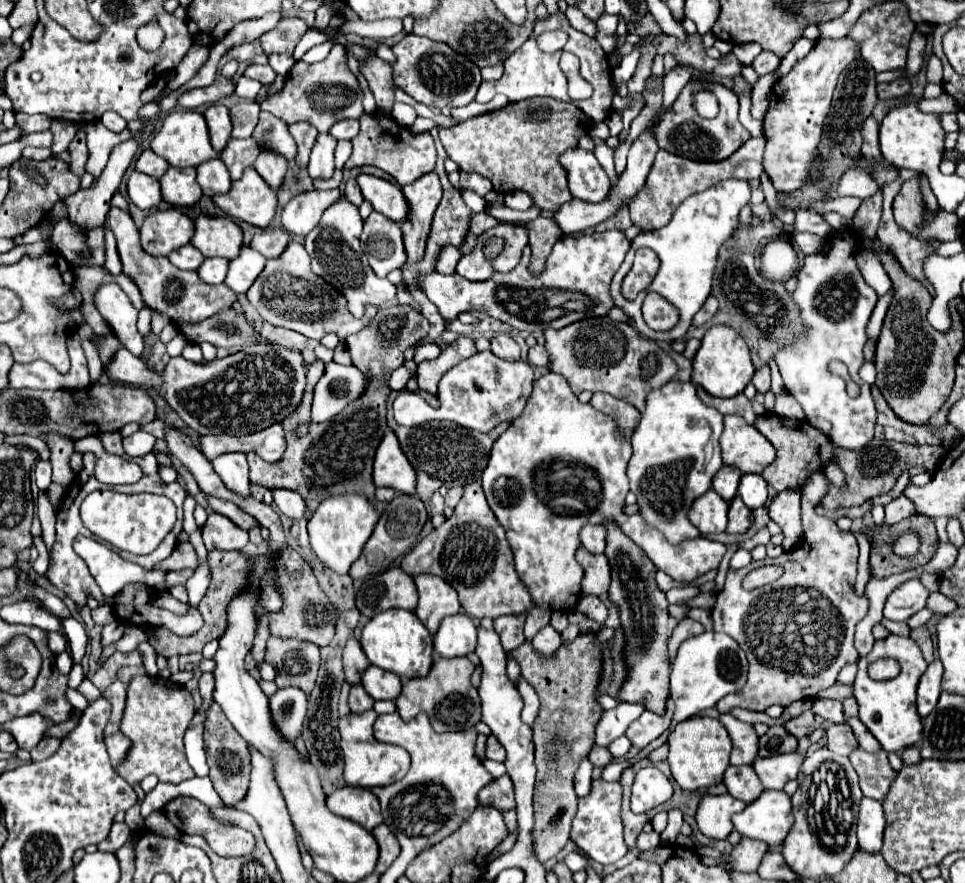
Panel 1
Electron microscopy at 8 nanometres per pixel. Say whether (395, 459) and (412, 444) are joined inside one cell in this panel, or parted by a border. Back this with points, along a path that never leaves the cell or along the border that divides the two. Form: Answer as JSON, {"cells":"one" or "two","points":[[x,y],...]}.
{"cells":"two","points":[[390,429],[393,429],[395,431],[396,437],[399,439],[403,452],[407,455],[408,461],[411,462],[413,468],[415,469],[416,495]]}

